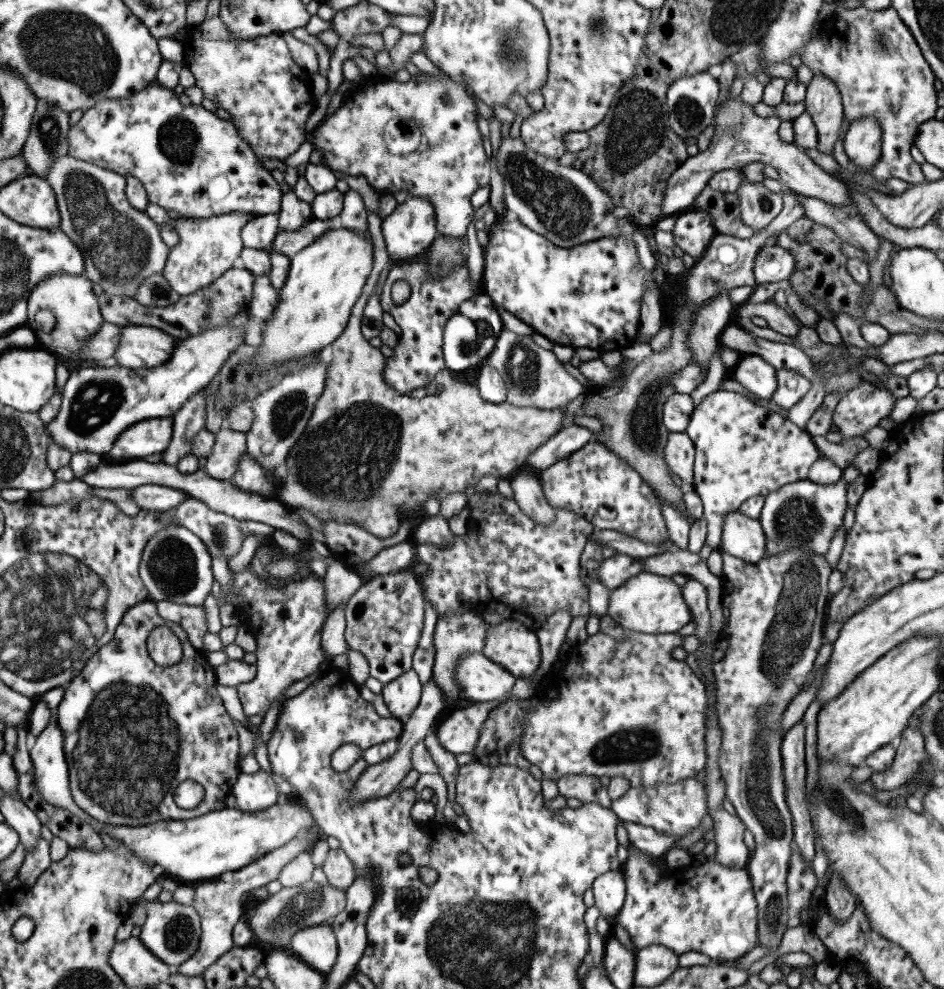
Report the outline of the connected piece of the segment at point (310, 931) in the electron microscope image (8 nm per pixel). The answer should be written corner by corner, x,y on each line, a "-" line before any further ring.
330,926
303,927
291,935
288,951
317,972
328,973
337,958
335,934

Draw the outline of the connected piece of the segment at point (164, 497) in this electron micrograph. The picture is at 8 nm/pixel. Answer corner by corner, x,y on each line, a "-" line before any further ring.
147,484
131,489
130,498
140,510
170,512
189,497
177,489

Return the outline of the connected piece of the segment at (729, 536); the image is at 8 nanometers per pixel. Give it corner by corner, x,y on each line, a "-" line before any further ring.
737,510
724,519
718,549
750,564
766,557
765,537
757,520
742,516

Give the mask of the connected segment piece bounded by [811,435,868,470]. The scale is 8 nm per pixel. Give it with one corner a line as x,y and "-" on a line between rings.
821,435
811,436
813,444
823,456
835,463
839,463
839,468
843,470
845,465
853,463
853,457
857,451
868,447
867,441
863,437
853,436
851,439
843,439
839,444
831,443

